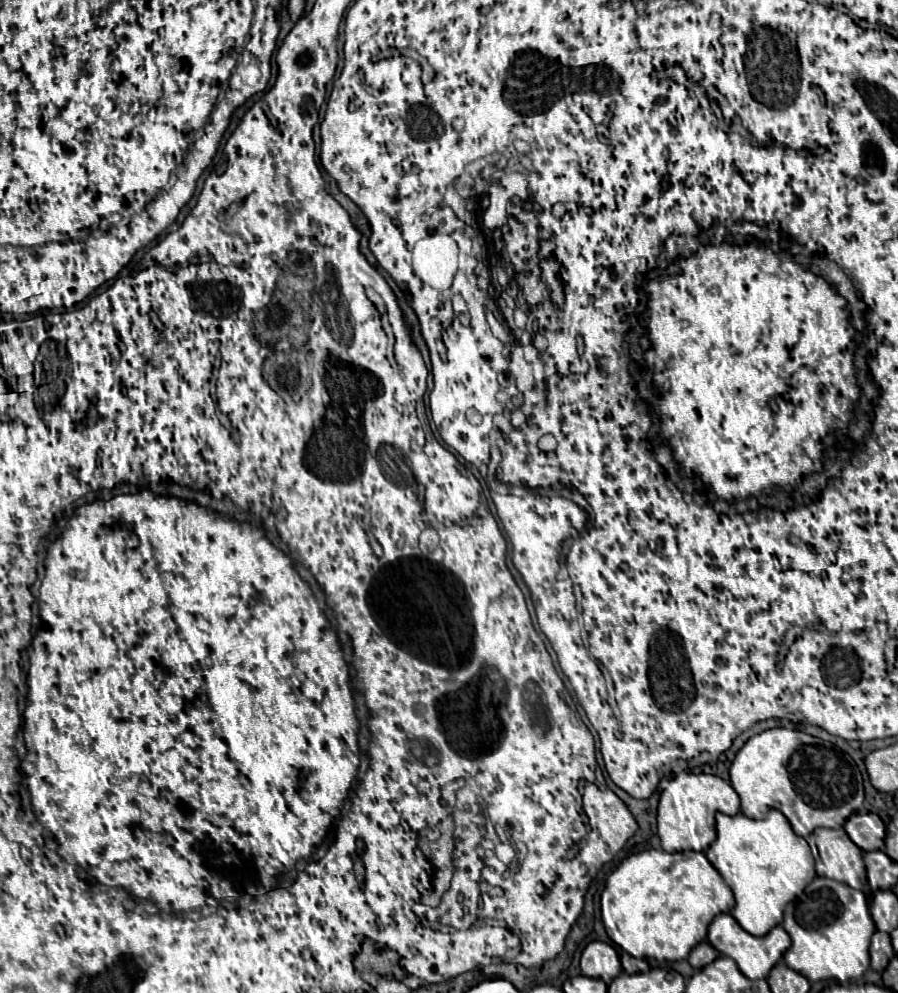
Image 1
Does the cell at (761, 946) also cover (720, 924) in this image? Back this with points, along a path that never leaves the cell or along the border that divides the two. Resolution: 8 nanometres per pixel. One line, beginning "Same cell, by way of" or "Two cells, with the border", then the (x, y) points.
Same cell, by way of (740, 936)

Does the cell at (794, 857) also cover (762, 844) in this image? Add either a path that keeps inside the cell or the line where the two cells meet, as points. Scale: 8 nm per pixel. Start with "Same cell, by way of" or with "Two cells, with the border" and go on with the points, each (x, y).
Same cell, by way of (778, 851)

